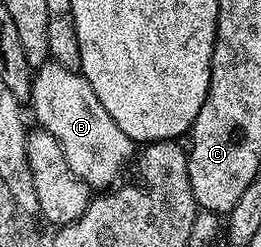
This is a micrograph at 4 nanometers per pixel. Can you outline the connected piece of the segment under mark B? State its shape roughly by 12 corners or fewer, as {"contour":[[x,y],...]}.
{"contour":[[53,61],[32,79],[37,123],[70,172],[108,188],[134,143],[83,73]]}

